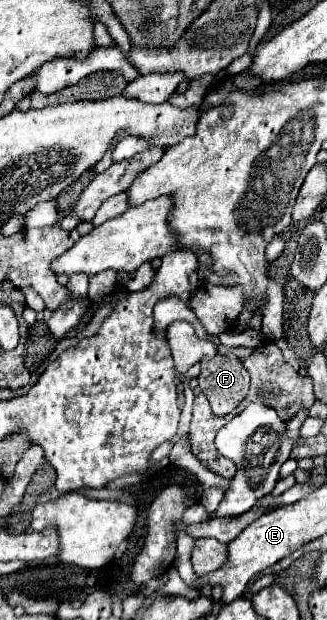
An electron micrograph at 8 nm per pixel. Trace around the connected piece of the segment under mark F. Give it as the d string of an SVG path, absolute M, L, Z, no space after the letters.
M216 354L210 360L204 358L200 364L202 372L198 376L198 386L210 400L212 412L216 416L232 414L248 394L250 376L244 364L232 354Z

